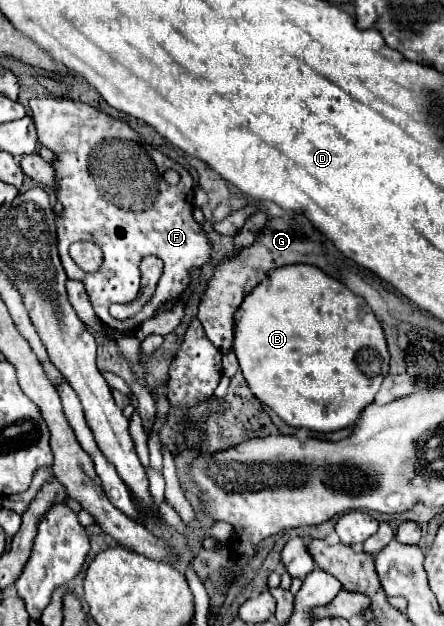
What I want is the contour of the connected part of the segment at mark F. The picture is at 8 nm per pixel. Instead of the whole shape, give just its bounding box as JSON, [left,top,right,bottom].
[30,95,210,331]

